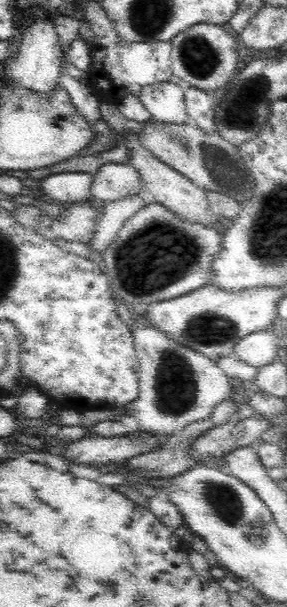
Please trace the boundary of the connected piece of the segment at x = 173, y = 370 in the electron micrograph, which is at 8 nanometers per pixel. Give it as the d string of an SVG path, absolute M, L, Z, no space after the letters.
M129 307L129 309L130 316L133 320L132 337L135 354L140 364L140 379L139 396L135 398L133 402L127 404L127 406L123 406L123 409L125 409L125 413L127 413L128 419L133 419L134 424L137 424L139 426L140 431L144 434L155 434L156 436L159 435L160 437L171 436L171 434L175 434L177 430L181 430L181 428L189 426L189 424L193 422L199 422L199 420L209 420L209 418L211 418L210 414L213 412L215 406L217 406L220 402L223 402L225 399L229 398L231 392L231 386L229 385L229 377L219 368L219 366L217 366L216 361L175 341L173 337L169 337L167 333L163 333L161 329L157 329L157 325L153 325L151 321L147 321L147 319L143 317L143 313L141 313L141 311L144 311L144 307Z

